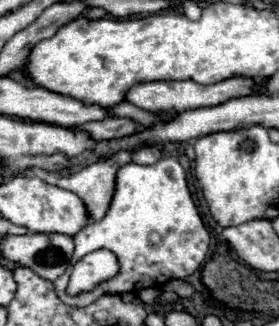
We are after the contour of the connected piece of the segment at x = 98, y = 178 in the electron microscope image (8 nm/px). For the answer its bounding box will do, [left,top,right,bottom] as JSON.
[38,150,132,222]

